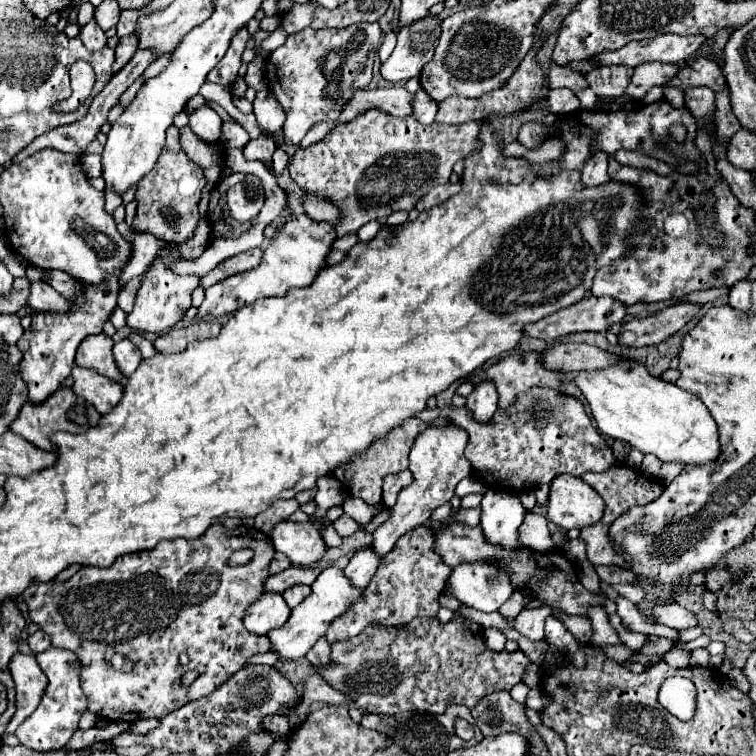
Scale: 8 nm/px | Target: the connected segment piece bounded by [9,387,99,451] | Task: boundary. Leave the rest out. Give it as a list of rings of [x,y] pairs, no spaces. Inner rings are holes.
[[[59,387],[51,397],[47,397],[43,403],[31,403],[25,401],[23,409],[19,411],[17,419],[11,423],[9,431],[21,435],[23,439],[27,439],[31,445],[43,449],[43,451],[53,451],[55,445],[49,441],[49,435],[55,431],[67,431],[67,433],[83,433],[87,431],[87,427],[97,425],[99,421],[99,413],[95,411],[95,407],[91,407],[85,399],[77,397],[69,387]]]

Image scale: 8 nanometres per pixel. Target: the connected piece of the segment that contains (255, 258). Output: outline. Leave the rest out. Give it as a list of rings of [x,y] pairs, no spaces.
[[[249,249],[245,253],[239,253],[239,255],[235,255],[235,257],[227,259],[227,261],[223,261],[219,267],[215,267],[213,271],[209,271],[207,275],[203,275],[199,279],[199,285],[203,289],[207,289],[207,287],[211,287],[211,285],[215,285],[215,283],[219,283],[219,281],[235,275],[235,273],[255,269],[259,265],[259,261],[261,261],[261,255],[263,255],[263,249]]]

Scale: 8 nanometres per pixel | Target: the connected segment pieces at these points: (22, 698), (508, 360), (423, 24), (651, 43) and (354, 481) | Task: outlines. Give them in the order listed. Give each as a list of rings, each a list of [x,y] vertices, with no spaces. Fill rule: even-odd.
[[[15,653],[13,659],[9,661],[9,671],[17,691],[17,711],[11,723],[7,725],[5,735],[15,733],[15,729],[23,723],[23,719],[35,711],[35,707],[39,705],[39,697],[43,693],[43,685],[47,683],[45,681],[47,677],[43,677],[43,671],[35,661],[35,655]]]
[[[523,353],[509,355],[493,363],[489,369],[471,377],[473,385],[477,385],[483,379],[491,379],[495,383],[499,391],[499,407],[507,407],[511,405],[511,401],[515,401],[517,393],[527,391],[531,387],[547,385],[561,391],[563,375],[543,369],[543,365],[539,365],[539,353]]]
[[[429,15],[423,21],[415,21],[415,25],[401,29],[397,33],[397,47],[381,65],[383,79],[391,81],[393,85],[403,85],[411,77],[419,77],[421,69],[435,53],[441,21],[443,19],[437,15]]]
[[[659,35],[653,39],[633,41],[615,53],[601,53],[599,57],[595,57],[595,61],[599,65],[627,65],[627,67],[637,67],[647,61],[681,63],[689,61],[701,45],[703,37]]]
[[[417,417],[407,419],[403,425],[393,427],[385,437],[375,439],[367,451],[363,451],[361,455],[351,457],[351,461],[345,463],[345,465],[339,465],[339,467],[333,471],[333,475],[341,475],[341,481],[347,483],[349,493],[351,493],[353,497],[363,499],[367,505],[377,505],[377,503],[381,503],[381,483],[383,483],[383,477],[389,475],[389,473],[399,473],[399,471],[407,469],[409,449],[411,449],[411,445],[413,445],[415,437],[417,437],[425,427],[427,427],[427,423],[417,421]]]

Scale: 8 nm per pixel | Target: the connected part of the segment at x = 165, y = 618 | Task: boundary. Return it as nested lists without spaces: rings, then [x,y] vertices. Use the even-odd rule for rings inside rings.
[[[211,525],[211,529],[195,541],[161,541],[155,549],[119,557],[119,561],[107,569],[81,567],[67,583],[33,583],[23,593],[23,599],[29,605],[29,617],[51,637],[51,643],[61,649],[71,649],[79,661],[83,661],[81,687],[89,699],[89,711],[97,717],[107,717],[107,721],[133,723],[147,717],[165,717],[189,701],[207,697],[237,673],[249,657],[269,651],[267,637],[249,633],[243,627],[243,613],[247,605],[263,593],[265,569],[269,571],[271,559],[273,545],[265,533],[253,527],[227,529],[225,525]],[[243,547],[253,549],[255,557],[243,567],[229,567],[227,557]],[[53,593],[61,593],[61,605],[57,607],[59,615],[51,617],[51,605],[43,603],[49,603],[55,597]],[[181,653],[191,657],[187,667],[179,663]],[[187,671],[199,671],[199,677],[189,687],[183,687],[181,679]]]

